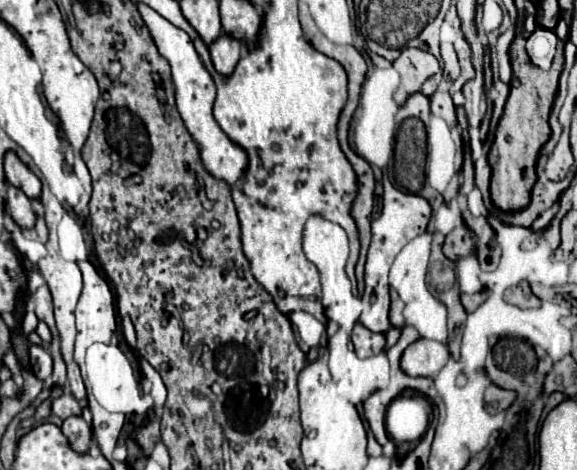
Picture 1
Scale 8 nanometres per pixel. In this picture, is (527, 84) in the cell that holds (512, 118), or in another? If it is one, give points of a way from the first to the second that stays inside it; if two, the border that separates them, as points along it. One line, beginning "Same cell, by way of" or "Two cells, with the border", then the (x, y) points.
Same cell, by way of (517, 101)

